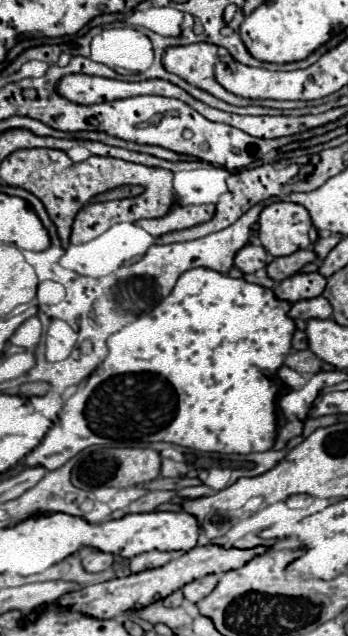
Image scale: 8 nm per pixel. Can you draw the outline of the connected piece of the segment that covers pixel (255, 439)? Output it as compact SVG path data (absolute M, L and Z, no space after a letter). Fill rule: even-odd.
M192 268L192 270L184 272L178 278L174 290L152 312L140 316L138 320L124 326L122 330L116 330L108 338L108 356L106 356L106 360L84 382L80 382L76 394L62 404L60 420L52 426L52 430L48 430L48 434L44 436L44 444L40 442L40 446L36 450L32 450L32 454L28 454L22 460L22 466L26 466L26 468L42 466L46 470L58 470L70 458L74 458L78 452L82 452L84 448L94 446L94 444L102 444L102 446L140 446L142 442L144 444L146 442L170 442L170 444L178 444L178 446L184 446L184 448L194 448L194 450L200 450L200 452L222 452L222 454L250 454L250 452L270 450L276 442L276 436L278 436L276 396L278 396L280 386L276 382L276 377L288 388L292 388L289 383L300 383L300 386L304 386L312 377L308 374L300 374L300 372L286 366L286 356L292 350L292 336L294 336L294 330L296 330L294 320L288 316L290 308L292 308L292 304L284 302L284 300L278 300L272 290L262 288L258 284L250 284L244 278L236 280L236 278L230 278L228 274L220 274L220 272L210 270L210 268Z

